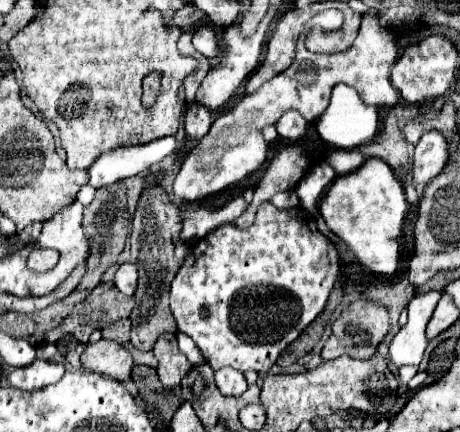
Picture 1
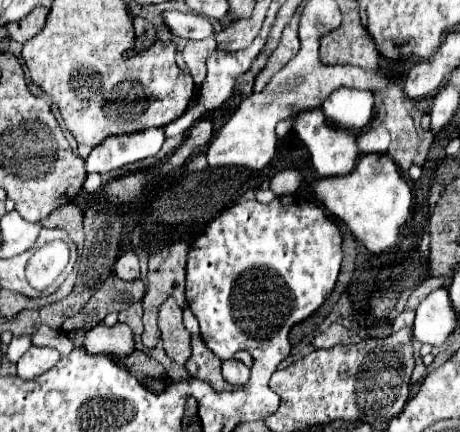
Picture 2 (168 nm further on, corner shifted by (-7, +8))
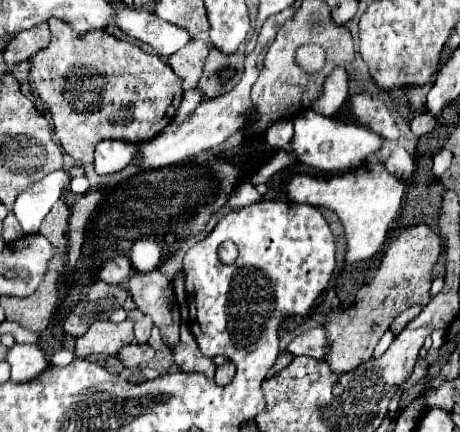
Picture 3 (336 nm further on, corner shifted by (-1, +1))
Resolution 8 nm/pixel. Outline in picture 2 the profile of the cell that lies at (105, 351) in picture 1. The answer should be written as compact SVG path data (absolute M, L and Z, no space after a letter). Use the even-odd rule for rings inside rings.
M97 324L85 336L85 350L89 354L109 354L109 356L129 356L133 348L133 334L127 324L115 324L107 328Z

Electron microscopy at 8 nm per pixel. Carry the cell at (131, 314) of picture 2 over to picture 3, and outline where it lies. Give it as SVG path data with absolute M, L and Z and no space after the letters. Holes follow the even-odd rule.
M139 309L129 311L129 319L135 321L135 341L137 343L147 343L149 337L151 337L153 319L149 319L149 315L143 315Z

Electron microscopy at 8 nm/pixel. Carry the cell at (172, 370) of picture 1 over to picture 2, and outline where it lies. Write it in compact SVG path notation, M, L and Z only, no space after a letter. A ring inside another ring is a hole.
M167 298L159 308L159 330L165 352L179 366L183 366L191 356L191 336L183 326L181 314L183 312L173 298Z

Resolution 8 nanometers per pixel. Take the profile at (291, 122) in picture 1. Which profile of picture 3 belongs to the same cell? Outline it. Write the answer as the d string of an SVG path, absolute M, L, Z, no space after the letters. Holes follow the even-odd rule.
M313 109L299 113L293 123L293 147L299 155L299 161L321 171L349 171L353 167L359 167L367 159L367 155L377 153L383 145L383 137L379 137L375 131L355 123L343 123L333 117L319 115Z

